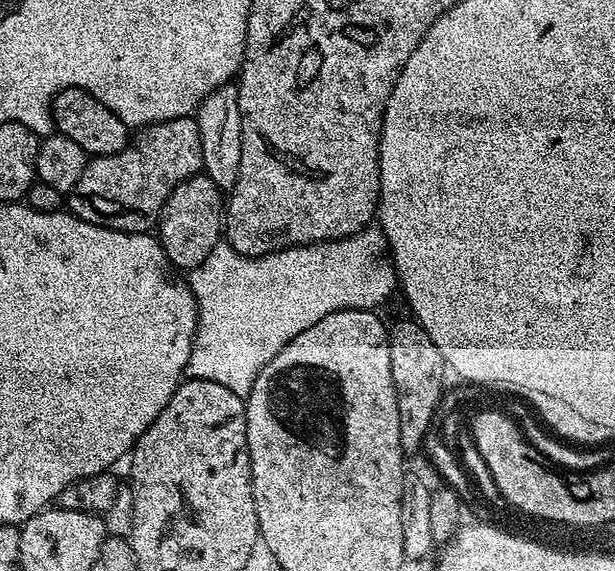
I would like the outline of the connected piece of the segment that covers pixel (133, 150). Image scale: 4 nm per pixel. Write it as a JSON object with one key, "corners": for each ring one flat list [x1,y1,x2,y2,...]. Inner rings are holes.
{"corners":[[193,116,146,124,119,154,95,156,86,163,79,182,68,193,67,208,80,220,104,228,149,232,156,229,171,190,201,171,199,126]]}

